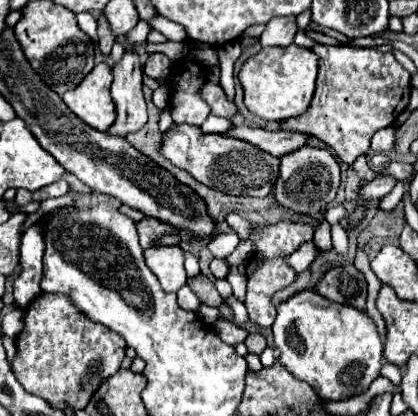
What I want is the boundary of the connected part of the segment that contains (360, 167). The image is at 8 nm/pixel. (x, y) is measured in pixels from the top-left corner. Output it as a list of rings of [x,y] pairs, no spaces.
[[[361,155],[359,156],[356,161],[352,164],[352,168],[354,169],[354,171],[356,171],[356,173],[366,179],[366,180],[372,180],[375,177],[377,177],[378,175],[388,175],[388,173],[380,173],[376,172],[376,171],[372,171],[368,165],[366,164],[366,156],[365,155]]]

